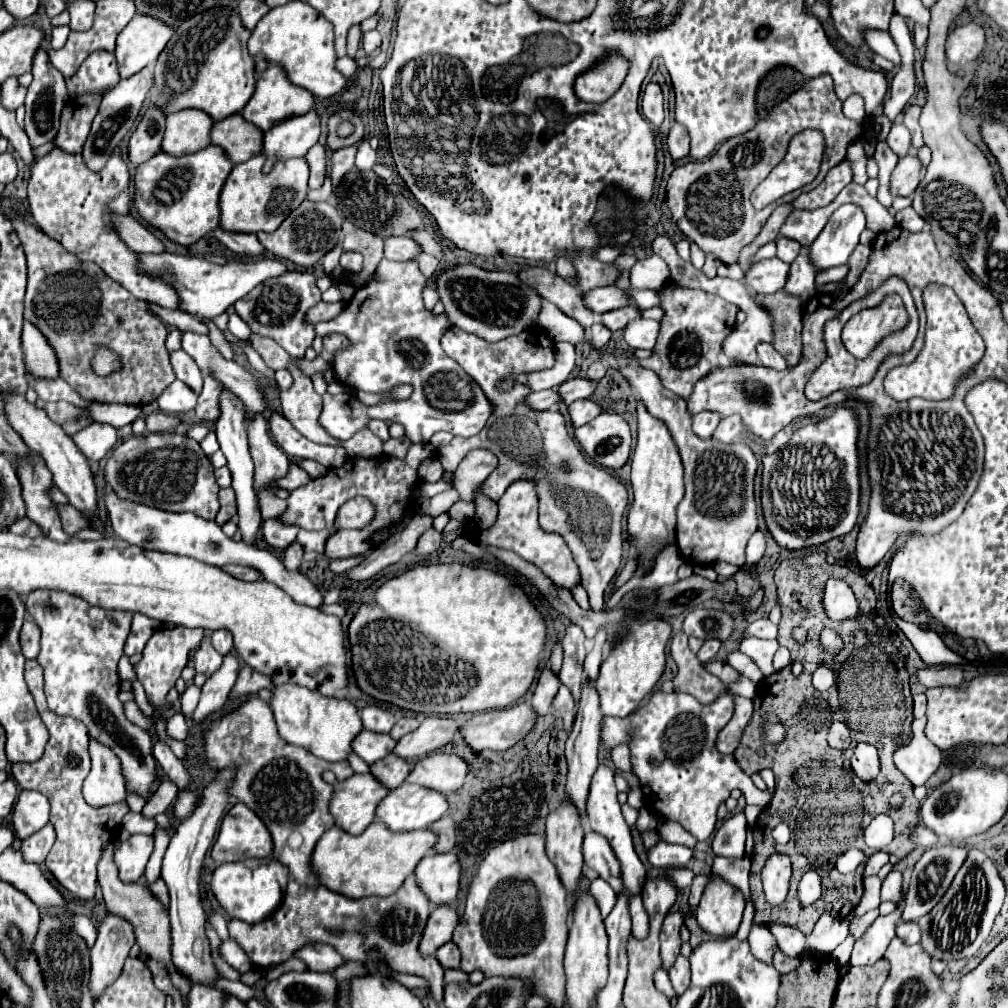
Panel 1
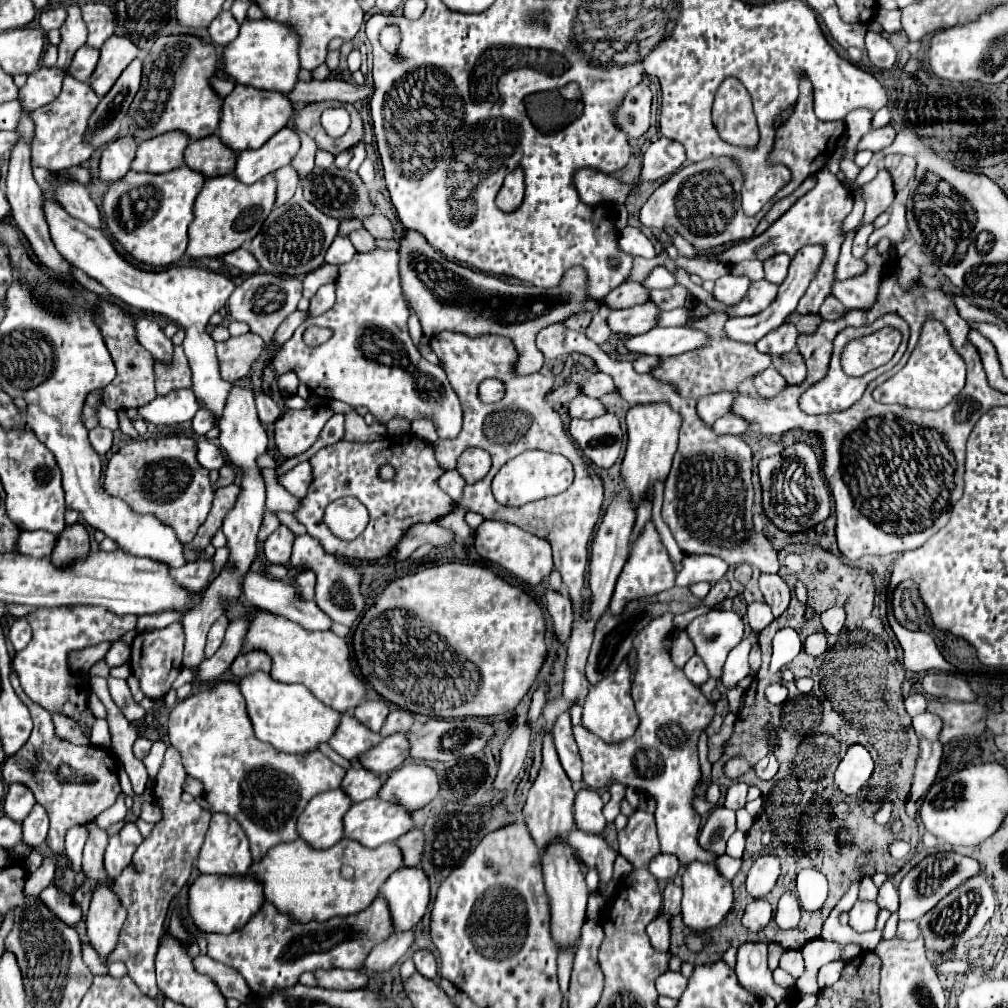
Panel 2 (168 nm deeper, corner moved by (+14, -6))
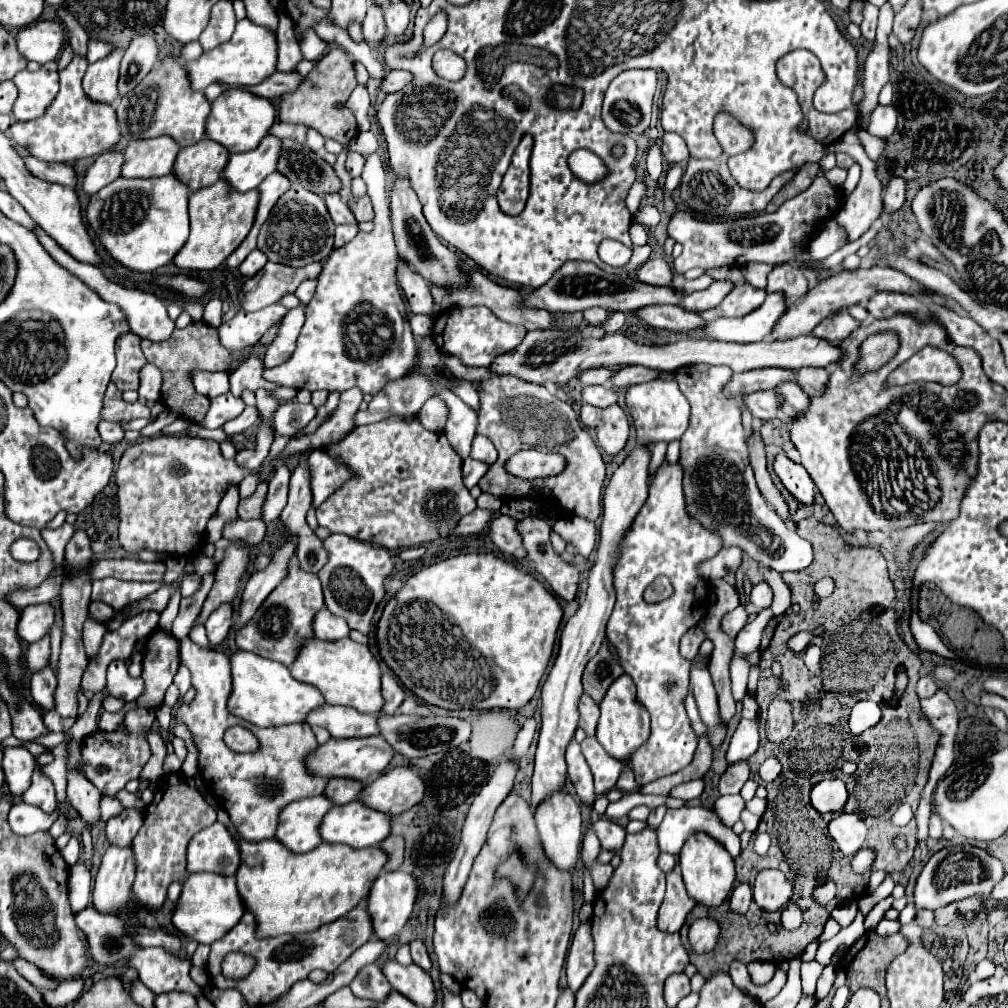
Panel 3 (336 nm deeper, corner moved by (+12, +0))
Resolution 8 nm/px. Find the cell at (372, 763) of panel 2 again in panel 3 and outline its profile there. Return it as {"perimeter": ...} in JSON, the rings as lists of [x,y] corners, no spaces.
{"perimeter":[[[362,737],[362,739],[330,739],[328,745],[320,745],[316,755],[310,755],[308,769],[322,777],[350,777],[358,781],[368,781],[370,773],[382,773],[394,757],[392,745],[384,737]]]}

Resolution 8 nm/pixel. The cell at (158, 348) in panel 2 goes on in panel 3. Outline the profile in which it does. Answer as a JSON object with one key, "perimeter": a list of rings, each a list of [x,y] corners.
{"perimeter":[[[36,225],[36,231],[34,235],[38,237],[38,241],[44,245],[44,249],[50,253],[50,257],[56,259],[56,263],[60,263],[64,269],[68,269],[70,273],[74,273],[76,277],[80,277],[90,289],[94,289],[104,301],[108,303],[114,303],[120,307],[120,311],[126,315],[126,321],[132,329],[132,333],[140,335],[142,339],[150,339],[150,341],[166,341],[170,339],[172,331],[174,331],[174,321],[168,317],[166,313],[166,303],[162,299],[158,299],[156,295],[152,293],[146,293],[146,291],[140,291],[140,289],[128,289],[128,287],[122,287],[114,281],[110,281],[102,271],[100,267],[94,267],[94,265],[88,265],[88,263],[82,263],[82,261],[76,261],[72,259],[72,255],[64,253],[64,249],[60,249],[60,245],[56,245],[56,241],[52,241],[52,237],[48,237],[48,233],[44,233],[44,229],[40,229]]]}

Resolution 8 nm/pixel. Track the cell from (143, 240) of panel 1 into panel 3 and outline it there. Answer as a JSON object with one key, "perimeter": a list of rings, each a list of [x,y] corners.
{"perimeter":[[[26,157],[24,163],[28,165],[28,171],[36,177],[40,177],[42,181],[48,181],[48,183],[58,183],[58,185],[64,185],[64,187],[70,187],[70,189],[76,189],[76,171],[72,165],[66,165],[66,163],[46,163],[46,161],[40,161],[36,157]]]}

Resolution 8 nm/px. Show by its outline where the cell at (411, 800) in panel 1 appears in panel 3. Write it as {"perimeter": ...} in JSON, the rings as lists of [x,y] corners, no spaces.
{"perimeter":[[[362,801],[334,807],[320,825],[322,841],[344,843],[354,849],[380,845],[392,831],[392,817],[370,809]]]}

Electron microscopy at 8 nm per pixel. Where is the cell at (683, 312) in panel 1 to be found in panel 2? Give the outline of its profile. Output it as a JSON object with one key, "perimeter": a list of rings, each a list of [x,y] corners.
{"perimeter":[[[712,313],[700,321],[690,321],[688,325],[694,329],[702,329],[708,333],[710,343],[706,347],[700,347],[698,351],[690,351],[678,357],[662,357],[662,365],[658,369],[654,369],[654,377],[674,383],[678,393],[682,397],[694,397],[700,399],[704,395],[712,395],[712,393],[720,393],[722,389],[726,391],[736,391],[738,385],[746,379],[752,379],[754,375],[762,373],[766,367],[772,365],[772,357],[766,353],[760,353],[754,345],[748,343],[734,343],[730,341],[722,331],[724,331],[724,323],[726,323],[726,315],[724,313]]]}

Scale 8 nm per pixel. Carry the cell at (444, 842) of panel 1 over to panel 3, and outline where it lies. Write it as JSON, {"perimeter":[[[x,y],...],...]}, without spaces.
{"perimeter":[[[390,835],[388,839],[382,841],[382,847],[384,847],[384,851],[386,851],[388,857],[390,857],[386,869],[388,869],[388,871],[400,869],[400,865],[404,863],[404,837],[400,837],[400,835]]]}

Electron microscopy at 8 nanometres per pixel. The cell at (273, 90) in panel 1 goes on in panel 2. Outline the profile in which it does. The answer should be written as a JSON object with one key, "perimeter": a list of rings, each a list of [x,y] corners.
{"perimeter":[[[236,85],[234,91],[222,103],[218,137],[232,151],[258,149],[274,133],[278,133],[282,127],[286,127],[290,117],[292,117],[292,101],[286,95],[278,95],[274,91],[258,91],[256,87]]]}

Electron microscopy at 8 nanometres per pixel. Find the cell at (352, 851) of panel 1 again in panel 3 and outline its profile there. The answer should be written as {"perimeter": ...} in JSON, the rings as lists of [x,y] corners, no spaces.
{"perimeter":[[[216,807],[216,813],[218,813],[218,821],[226,823],[226,827],[240,841],[242,863],[236,873],[238,891],[240,891],[240,897],[244,899],[246,909],[256,915],[258,937],[278,937],[284,933],[308,933],[312,929],[318,929],[322,923],[342,917],[344,913],[352,911],[368,897],[368,889],[372,887],[372,881],[376,881],[384,865],[388,863],[388,853],[384,853],[384,849],[380,847],[348,849],[348,845],[320,843],[316,849],[298,855],[298,853],[292,853],[288,847],[284,847],[278,839],[248,843],[248,841],[242,841],[240,835],[234,831],[234,827],[230,825],[230,817],[222,807]]]}

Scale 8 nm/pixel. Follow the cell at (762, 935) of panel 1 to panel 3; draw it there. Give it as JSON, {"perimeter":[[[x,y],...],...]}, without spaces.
{"perimeter":[[[754,959],[754,961],[748,961],[746,967],[748,967],[752,983],[756,983],[756,985],[766,985],[774,977],[774,963],[772,961]]]}

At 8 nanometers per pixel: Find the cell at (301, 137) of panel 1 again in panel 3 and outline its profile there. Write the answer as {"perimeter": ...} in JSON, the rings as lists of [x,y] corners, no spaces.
{"perimeter":[[[268,135],[254,151],[234,153],[224,169],[224,179],[236,191],[250,191],[264,181],[264,177],[276,171],[278,159],[282,153],[282,139]]]}

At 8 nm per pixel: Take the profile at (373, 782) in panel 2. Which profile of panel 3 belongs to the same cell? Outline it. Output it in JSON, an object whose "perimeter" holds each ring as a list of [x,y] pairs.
{"perimeter":[[[336,777],[336,779],[332,779],[326,785],[324,795],[330,797],[336,805],[344,805],[344,803],[350,803],[350,801],[358,799],[362,789],[364,789],[364,783],[362,781],[348,779],[348,777]]]}

